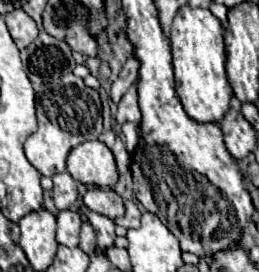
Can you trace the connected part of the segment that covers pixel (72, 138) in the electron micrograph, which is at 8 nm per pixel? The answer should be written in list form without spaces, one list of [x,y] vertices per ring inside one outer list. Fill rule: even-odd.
[[[73,73],[63,75],[57,81],[45,83],[37,89],[37,121],[39,129],[25,141],[25,155],[29,163],[45,177],[53,177],[55,173],[65,171],[65,159],[77,145],[85,141],[93,141],[103,131],[101,119],[101,101],[99,93],[85,87],[83,79]]]

